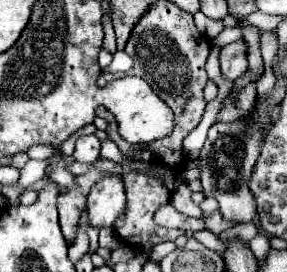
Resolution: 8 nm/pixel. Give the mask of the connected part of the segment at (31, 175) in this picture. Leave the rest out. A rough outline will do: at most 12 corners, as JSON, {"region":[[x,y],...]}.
{"region":[[27,161],[21,169],[19,187],[45,179],[47,161]]}

